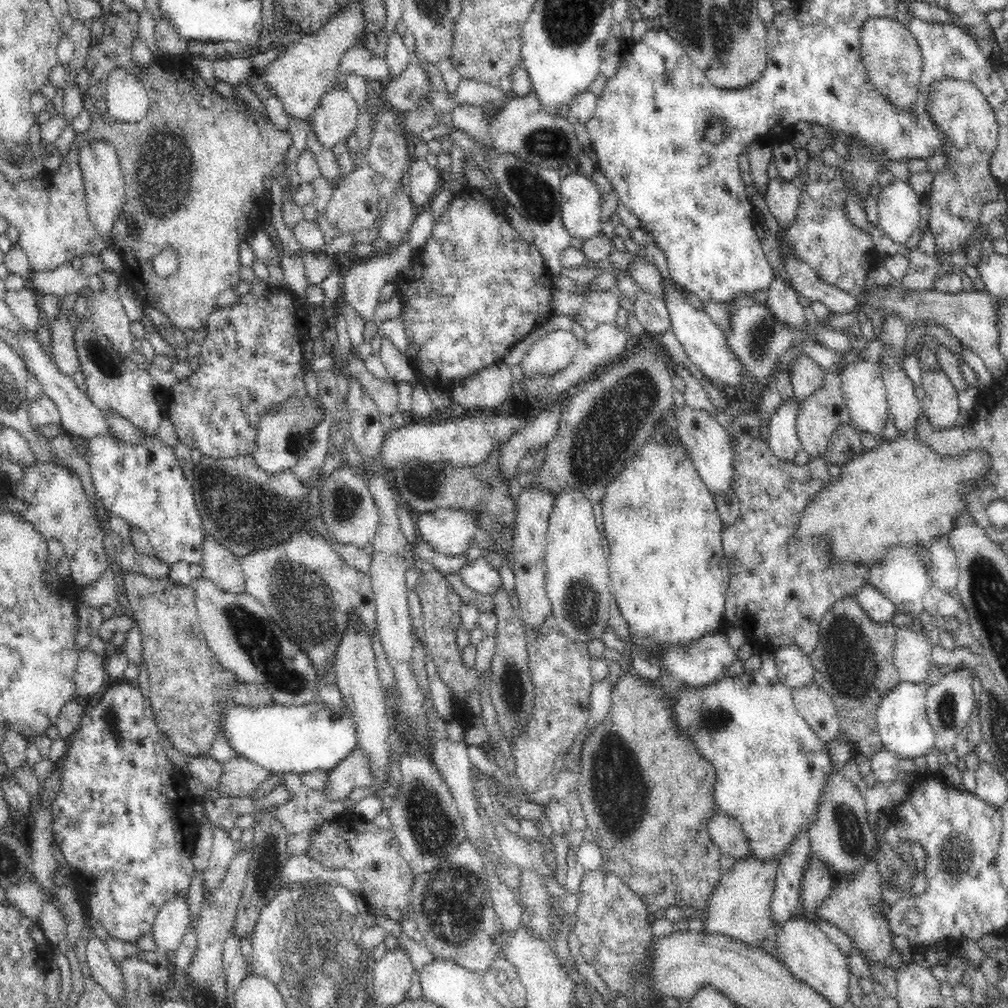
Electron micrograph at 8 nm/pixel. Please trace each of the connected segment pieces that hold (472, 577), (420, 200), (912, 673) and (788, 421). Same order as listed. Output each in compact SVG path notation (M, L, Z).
M482 557L466 562L460 569L459 576L466 586L485 596L488 594L492 598L497 590L503 589L502 587L506 585L500 579L498 570Z
M414 157L412 159L404 181L417 209L429 206L438 190L438 185L443 183L440 180L440 173L432 158L419 160Z
M897 627L893 661L900 681L922 684L928 678L930 666L935 664L932 646L924 633L914 631L911 627Z
M794 398L784 400L770 418L770 431L767 443L776 458L793 462L801 443L796 422L800 403Z

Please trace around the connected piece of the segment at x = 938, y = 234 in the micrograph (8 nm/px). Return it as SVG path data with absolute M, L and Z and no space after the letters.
M950 79L932 82L928 86L924 109L926 109L928 117L932 119L934 128L938 129L938 133L940 133L942 144L940 144L939 152L942 152L942 157L946 156L946 160L948 160L942 170L938 170L934 174L931 192L926 197L930 202L928 227L934 235L937 253L958 253L960 244L968 236L972 236L972 232L978 227L980 212L982 212L984 204L1006 201L1006 183L994 178L991 173L991 158L994 156L999 139L999 126L994 109L973 82Z

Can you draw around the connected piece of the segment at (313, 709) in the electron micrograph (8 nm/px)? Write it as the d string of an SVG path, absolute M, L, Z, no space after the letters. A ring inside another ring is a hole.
M226 699L226 702L223 702L222 700L220 711L222 711L222 714L220 714L220 734L224 733L224 740L234 748L234 752L236 752L237 756L247 758L250 762L263 766L266 770L272 772L272 774L284 775L286 773L296 773L301 775L302 778L305 778L308 772L316 772L316 770L329 773L336 768L337 764L340 764L344 758L359 746L355 722L353 716L349 713L349 710L347 710L345 703L340 704L340 706L330 706L329 704L318 700L316 703L310 703L304 706L282 706L274 704L266 704L266 706L242 706L241 704L236 704L236 702L231 699Z

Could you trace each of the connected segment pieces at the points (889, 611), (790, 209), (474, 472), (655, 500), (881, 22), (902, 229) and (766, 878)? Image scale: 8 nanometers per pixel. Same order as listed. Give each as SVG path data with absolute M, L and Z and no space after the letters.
M871 584L861 586L855 597L874 622L891 622L897 613L896 605Z
M774 178L769 181L764 198L779 228L788 230L799 208L801 186L796 182Z
M496 447L488 460L476 468L453 468L428 462L404 462L389 473L391 485L398 491L398 501L416 515L433 513L438 509L475 510L484 531L498 533L503 524L517 518L515 499L508 492L509 484L501 479L499 459L501 447Z
M674 433L669 434L665 440L650 438L649 442L646 442L644 446L640 446L640 450L636 450L636 455L627 463L624 471L621 471L620 475L617 475L616 478L612 479L612 482L608 483L604 496L601 499L604 534L606 539L608 539L610 549L608 563L609 577L611 578L611 593L613 594L613 598L615 598L621 616L623 616L627 622L629 634L631 634L631 642L635 644L631 646L632 650L639 651L646 656L648 651L644 651L644 649L639 648L639 646L650 650L652 646L662 644L662 642L667 642L667 644L694 642L694 640L698 640L698 638L702 638L702 636L723 629L725 625L723 620L725 598L730 580L730 567L722 545L724 525L715 505L714 494L708 490L708 487L700 478L700 474L696 471L696 467L694 467L694 462L690 459L690 455L688 455L687 448L682 445L682 439Z
M869 18L860 29L864 65L868 67L870 82L898 108L908 108L918 96L922 54L914 35L902 23L889 18Z
M895 178L879 192L878 226L891 240L904 245L919 226L921 201L910 184Z
M756 857L733 864L728 874L723 874L716 889L710 894L707 910L705 934L724 935L734 938L747 946L759 947L766 938L768 928L773 924L771 903L777 878L778 861L760 861Z

